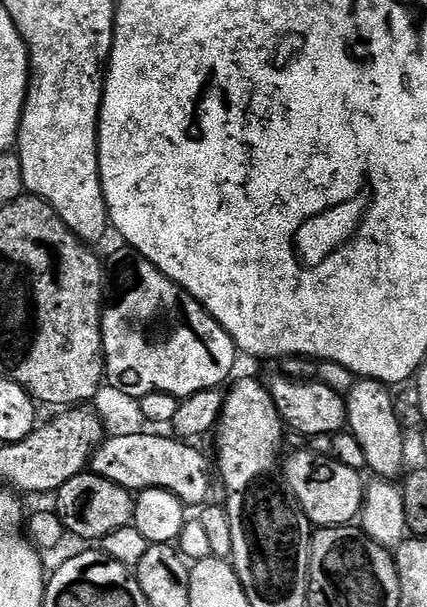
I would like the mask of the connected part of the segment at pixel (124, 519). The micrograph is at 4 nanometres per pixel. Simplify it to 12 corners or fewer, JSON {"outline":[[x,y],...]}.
{"outline":[[90,471],[53,494],[64,530],[87,543],[132,524],[132,490]]}

